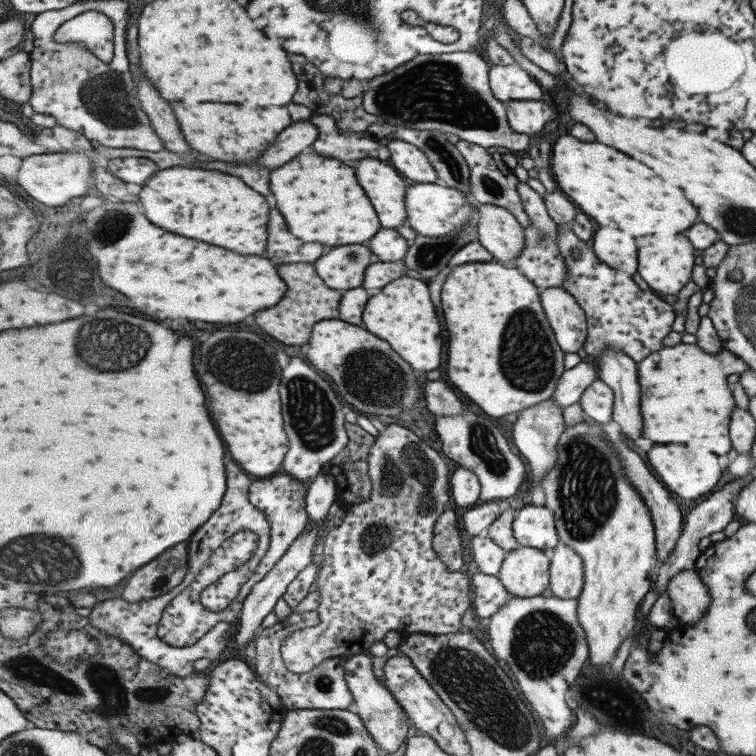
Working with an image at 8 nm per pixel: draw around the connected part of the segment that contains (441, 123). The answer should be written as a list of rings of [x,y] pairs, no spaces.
[[[482,52],[419,54],[413,62],[365,82],[369,90],[363,94],[363,106],[382,122],[396,127],[439,130],[487,149],[529,150],[531,136],[512,129],[508,105],[496,97],[490,86],[489,68],[491,62]]]

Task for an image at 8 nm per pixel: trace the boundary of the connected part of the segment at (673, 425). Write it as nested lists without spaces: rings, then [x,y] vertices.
[[[696,343],[678,344],[665,347],[645,360],[638,363],[638,373],[641,376],[641,414],[645,418],[645,438],[661,444],[677,444],[687,446],[695,452],[711,452],[725,454],[731,448],[732,442],[727,442],[727,424],[733,408],[731,392],[725,384],[725,376],[733,372],[745,372],[750,366],[737,355],[722,349],[717,354],[703,352]]]

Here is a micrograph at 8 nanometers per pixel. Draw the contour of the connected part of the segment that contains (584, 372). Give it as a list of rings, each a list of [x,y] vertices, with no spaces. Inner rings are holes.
[[[581,362],[563,373],[556,392],[550,399],[556,400],[559,406],[571,406],[575,402],[580,402],[585,390],[597,379],[600,379],[600,374],[596,365]]]

